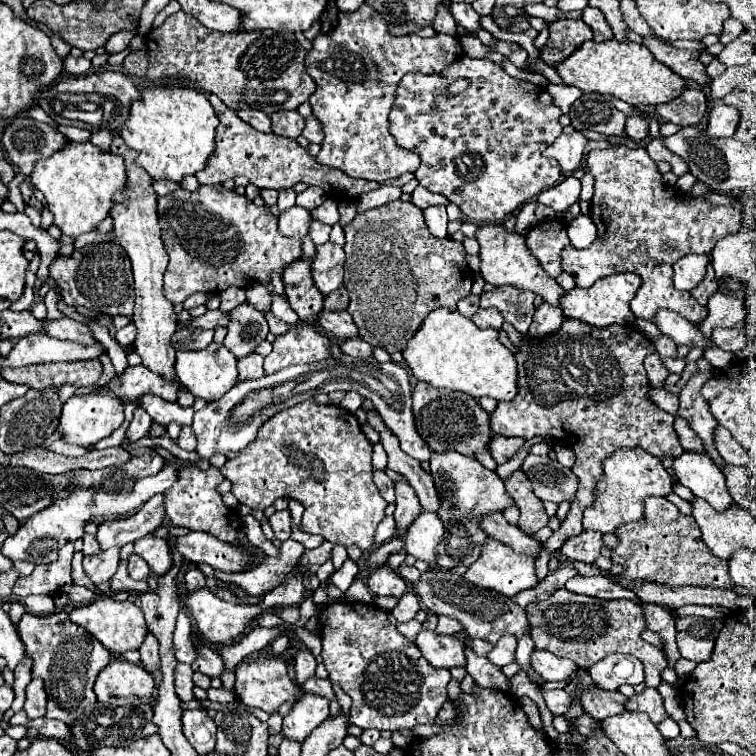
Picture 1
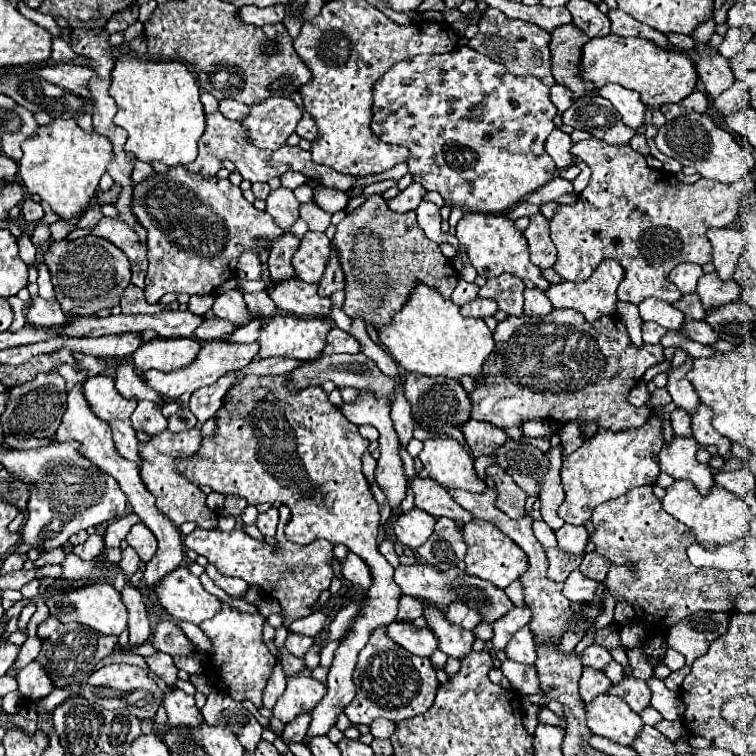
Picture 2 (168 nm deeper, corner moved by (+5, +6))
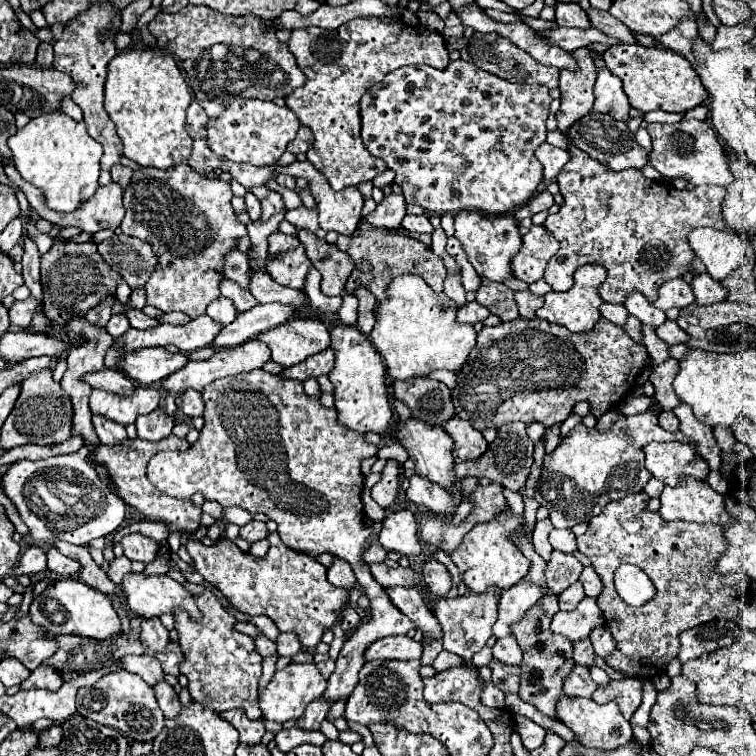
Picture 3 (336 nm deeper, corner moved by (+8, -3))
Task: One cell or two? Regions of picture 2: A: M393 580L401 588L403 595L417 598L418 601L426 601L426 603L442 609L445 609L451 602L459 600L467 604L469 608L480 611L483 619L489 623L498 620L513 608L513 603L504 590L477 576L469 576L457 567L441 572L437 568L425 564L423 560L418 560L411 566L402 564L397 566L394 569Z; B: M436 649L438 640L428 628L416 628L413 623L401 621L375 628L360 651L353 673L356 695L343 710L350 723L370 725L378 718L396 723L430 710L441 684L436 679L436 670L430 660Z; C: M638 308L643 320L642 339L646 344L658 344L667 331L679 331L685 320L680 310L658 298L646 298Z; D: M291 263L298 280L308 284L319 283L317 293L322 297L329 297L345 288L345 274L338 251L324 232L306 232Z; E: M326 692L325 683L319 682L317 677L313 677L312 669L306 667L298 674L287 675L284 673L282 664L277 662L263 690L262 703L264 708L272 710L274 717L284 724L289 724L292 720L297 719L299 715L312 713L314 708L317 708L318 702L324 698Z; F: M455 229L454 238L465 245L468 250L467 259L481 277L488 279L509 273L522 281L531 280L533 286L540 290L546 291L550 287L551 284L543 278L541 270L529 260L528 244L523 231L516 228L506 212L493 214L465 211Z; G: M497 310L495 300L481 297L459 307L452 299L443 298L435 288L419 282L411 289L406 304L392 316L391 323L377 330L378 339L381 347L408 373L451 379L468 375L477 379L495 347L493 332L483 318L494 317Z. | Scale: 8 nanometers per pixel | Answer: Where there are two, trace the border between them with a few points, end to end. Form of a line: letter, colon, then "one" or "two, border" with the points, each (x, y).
A: one
B: two, border (385, 627), (384, 632), (396, 643), (411, 653), (429, 657)
C: two, border (643, 321), (651, 320), (658, 323), (666, 331)
D: two, border (331, 245), (325, 264), (319, 283)
E: two, border (287, 675), (285, 688), (273, 704), (272, 709)
F: one
G: two, border (459, 307), (459, 311), (463, 315), (480, 317), (482, 319)

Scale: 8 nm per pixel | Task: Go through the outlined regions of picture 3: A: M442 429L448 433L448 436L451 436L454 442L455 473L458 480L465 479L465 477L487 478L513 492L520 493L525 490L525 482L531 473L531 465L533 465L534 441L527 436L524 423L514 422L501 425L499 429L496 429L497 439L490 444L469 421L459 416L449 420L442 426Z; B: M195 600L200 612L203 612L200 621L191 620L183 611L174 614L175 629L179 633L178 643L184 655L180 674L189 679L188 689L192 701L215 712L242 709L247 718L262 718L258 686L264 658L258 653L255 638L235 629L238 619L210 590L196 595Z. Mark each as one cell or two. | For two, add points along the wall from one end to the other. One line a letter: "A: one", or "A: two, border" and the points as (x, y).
A: two, border (489, 444), (486, 450), (475, 460), (456, 463)
B: one

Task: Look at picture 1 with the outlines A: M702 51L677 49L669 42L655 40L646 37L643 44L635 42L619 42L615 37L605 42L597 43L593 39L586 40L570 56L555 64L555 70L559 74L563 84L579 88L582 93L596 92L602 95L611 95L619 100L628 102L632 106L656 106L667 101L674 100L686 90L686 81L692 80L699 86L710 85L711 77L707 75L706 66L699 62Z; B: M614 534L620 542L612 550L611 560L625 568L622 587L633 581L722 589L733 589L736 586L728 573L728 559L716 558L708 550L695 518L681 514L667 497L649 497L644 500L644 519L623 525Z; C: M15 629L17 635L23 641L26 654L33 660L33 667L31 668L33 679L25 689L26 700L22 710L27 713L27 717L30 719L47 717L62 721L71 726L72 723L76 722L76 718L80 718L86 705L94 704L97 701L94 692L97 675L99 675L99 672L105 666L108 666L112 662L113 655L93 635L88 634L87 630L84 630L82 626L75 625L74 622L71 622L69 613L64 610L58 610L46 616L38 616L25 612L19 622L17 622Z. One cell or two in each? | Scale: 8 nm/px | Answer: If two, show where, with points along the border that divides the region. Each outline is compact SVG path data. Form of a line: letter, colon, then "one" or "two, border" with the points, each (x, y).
A: two, border (644, 43), (658, 61), (686, 80)
B: one
C: two, border (33, 677), (38, 677), (43, 682), (47, 701), (45, 704), (45, 716)

